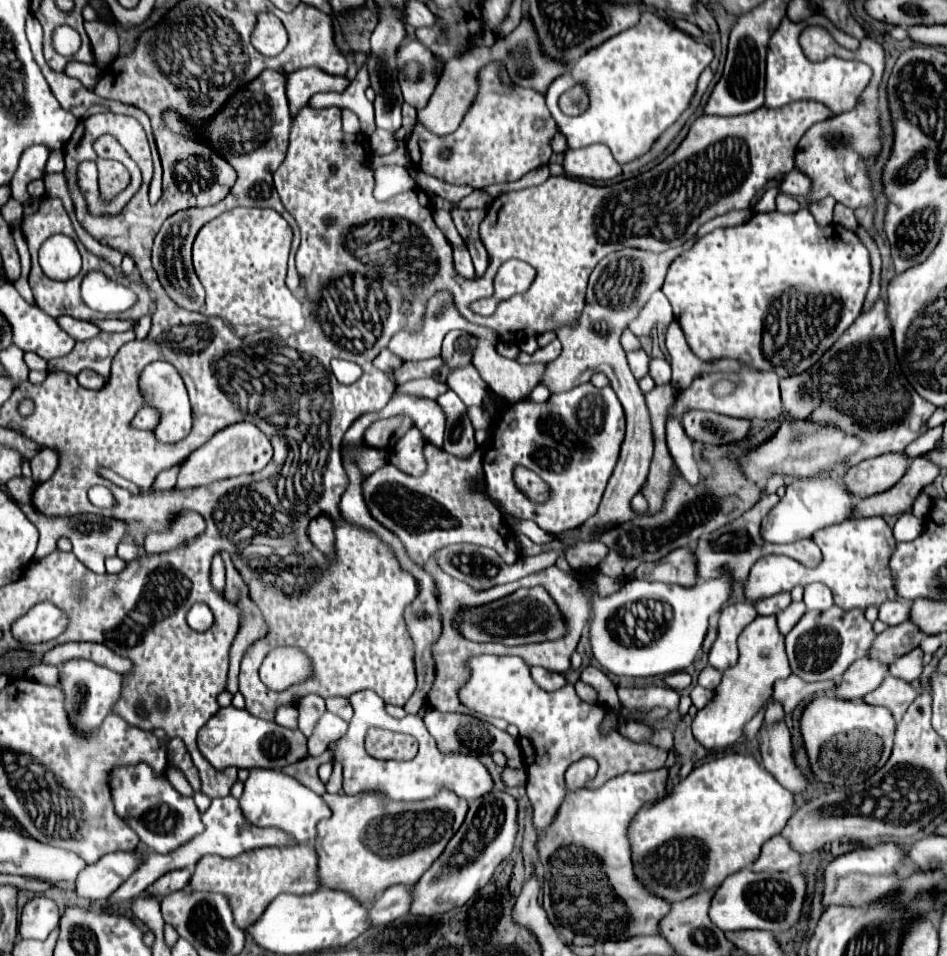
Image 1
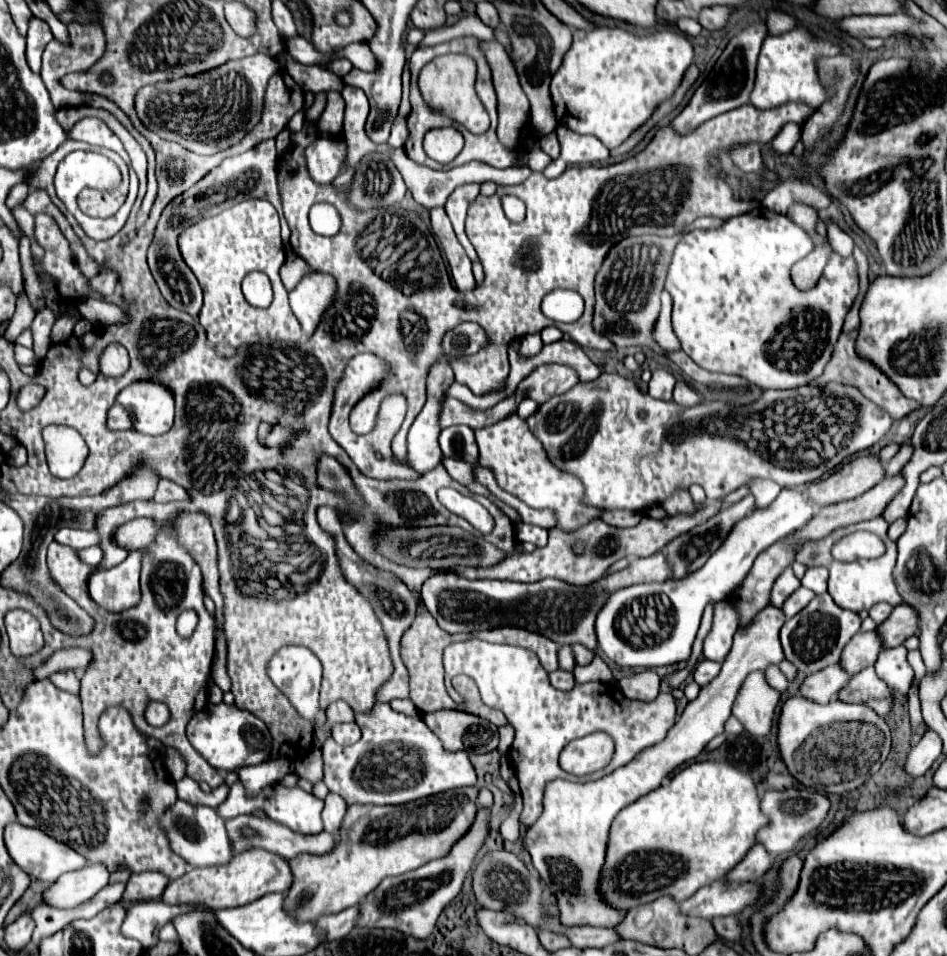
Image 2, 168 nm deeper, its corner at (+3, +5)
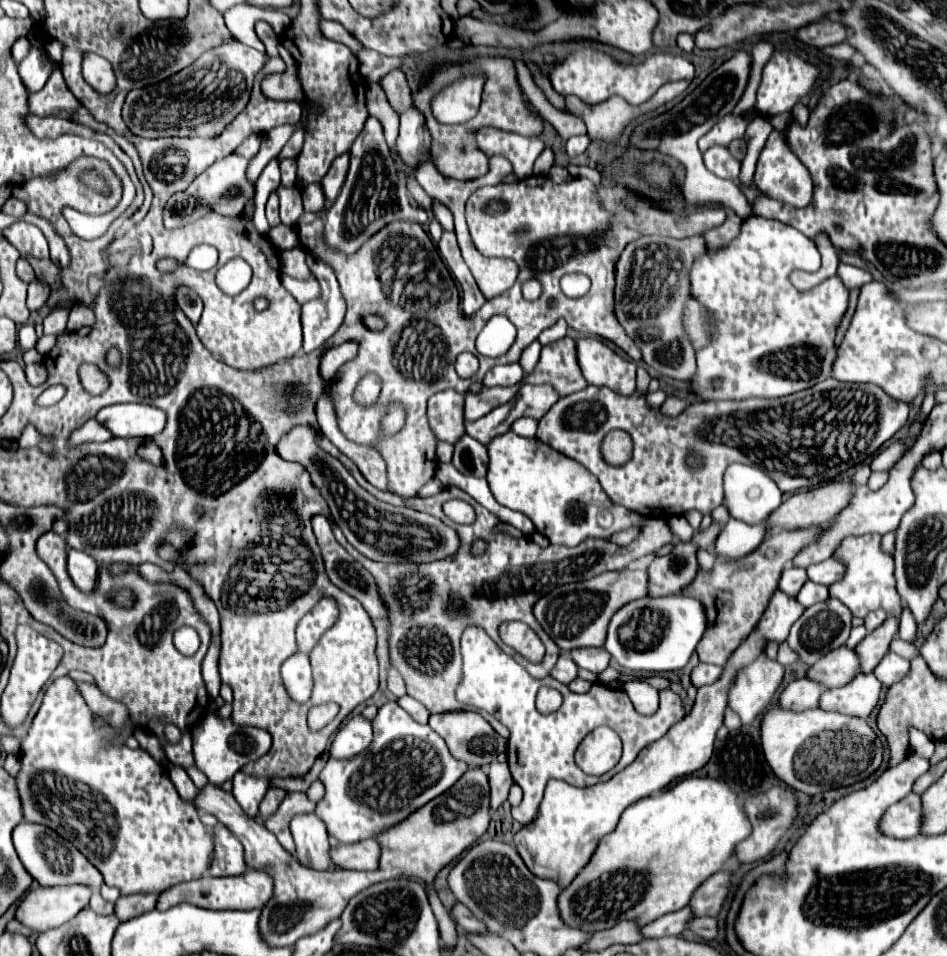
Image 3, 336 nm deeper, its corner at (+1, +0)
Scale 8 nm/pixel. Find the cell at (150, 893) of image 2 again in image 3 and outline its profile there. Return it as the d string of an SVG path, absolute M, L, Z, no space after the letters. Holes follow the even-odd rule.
M136 893L136 895L122 895L116 901L116 915L120 921L132 919L136 915L142 915L146 911L152 911L156 907L158 895L156 893Z

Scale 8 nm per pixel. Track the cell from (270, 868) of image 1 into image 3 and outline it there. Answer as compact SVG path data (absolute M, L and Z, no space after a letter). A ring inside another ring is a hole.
M252 867L246 869L244 875L238 877L202 877L198 881L190 881L190 883L178 883L170 889L166 889L164 893L160 893L158 897L158 911L166 911L172 905L180 905L180 903L192 903L204 909L258 909L264 907L270 897L272 897L272 877L266 871L254 871Z

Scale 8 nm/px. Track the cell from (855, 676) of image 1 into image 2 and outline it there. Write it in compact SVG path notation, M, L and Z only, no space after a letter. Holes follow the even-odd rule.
M838 664L826 666L824 670L806 676L804 682L800 684L798 694L812 700L812 702L826 704L838 694L838 690L842 686L846 686L846 682L850 682L850 678L852 676L846 674Z

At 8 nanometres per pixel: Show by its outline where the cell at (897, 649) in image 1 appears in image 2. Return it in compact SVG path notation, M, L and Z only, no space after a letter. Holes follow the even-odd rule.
M876 630L874 632L864 632L864 634L858 632L844 646L844 650L840 654L840 666L848 674L858 674L860 670L872 666L880 652L882 652L882 644L880 644L880 638L878 638Z

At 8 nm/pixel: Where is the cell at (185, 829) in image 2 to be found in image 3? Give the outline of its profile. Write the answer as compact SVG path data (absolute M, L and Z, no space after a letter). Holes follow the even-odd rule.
M216 825L210 831L214 839L214 851L208 873L212 877L228 877L228 875L244 873L246 863L242 857L240 841L224 825Z

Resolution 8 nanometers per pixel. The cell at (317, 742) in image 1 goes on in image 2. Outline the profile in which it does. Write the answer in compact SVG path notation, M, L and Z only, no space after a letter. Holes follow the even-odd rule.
M356 722L336 724L334 730L332 730L332 738L334 738L338 744L354 744L354 742L358 742L360 736L362 736L362 732L360 732L360 726L358 726Z

